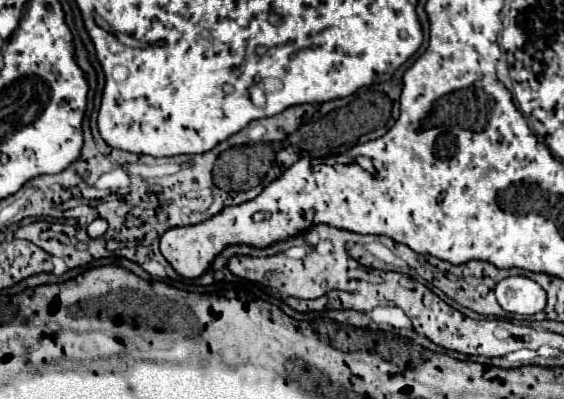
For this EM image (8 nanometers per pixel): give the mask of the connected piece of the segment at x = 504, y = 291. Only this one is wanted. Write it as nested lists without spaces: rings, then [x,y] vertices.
[[[508,276],[498,282],[496,298],[506,312],[536,314],[546,306],[546,292],[526,276]]]

